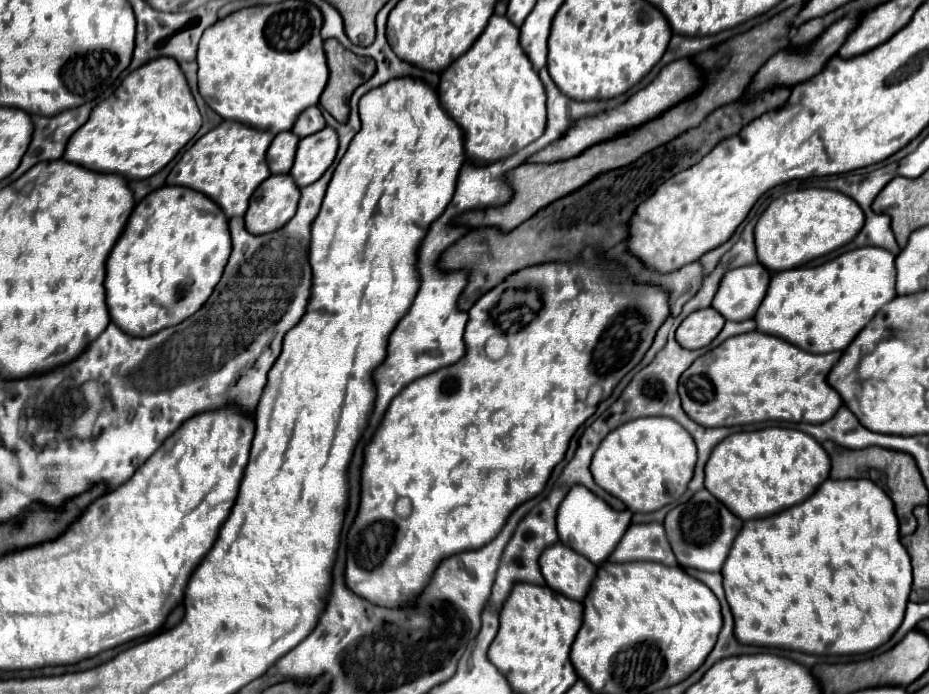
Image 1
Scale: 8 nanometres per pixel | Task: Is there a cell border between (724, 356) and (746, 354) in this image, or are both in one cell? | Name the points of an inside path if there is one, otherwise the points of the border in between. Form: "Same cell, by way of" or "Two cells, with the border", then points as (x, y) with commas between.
Same cell, by way of (735, 356)

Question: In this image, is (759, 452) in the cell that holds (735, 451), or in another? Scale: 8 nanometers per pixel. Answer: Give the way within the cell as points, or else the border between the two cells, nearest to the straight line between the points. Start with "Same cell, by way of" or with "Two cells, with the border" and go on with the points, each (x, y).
Same cell, by way of (744, 449)

